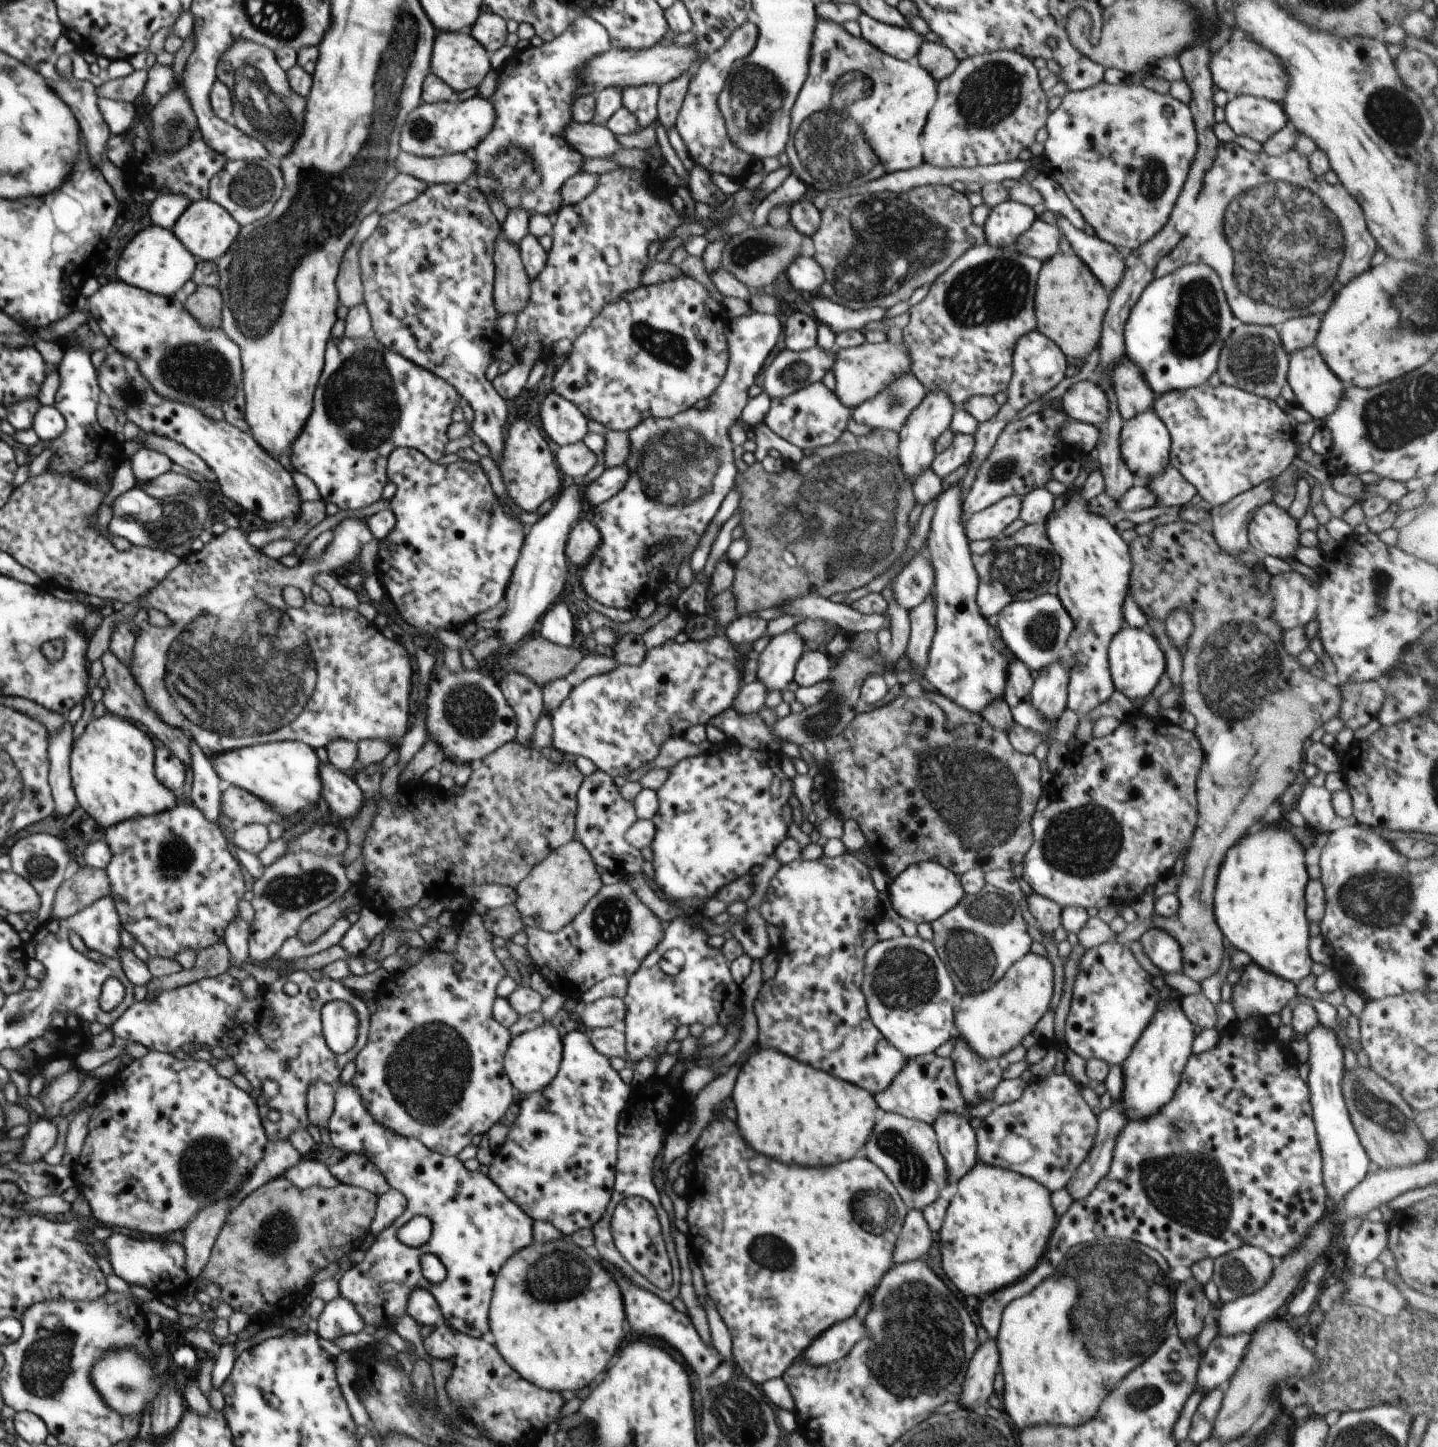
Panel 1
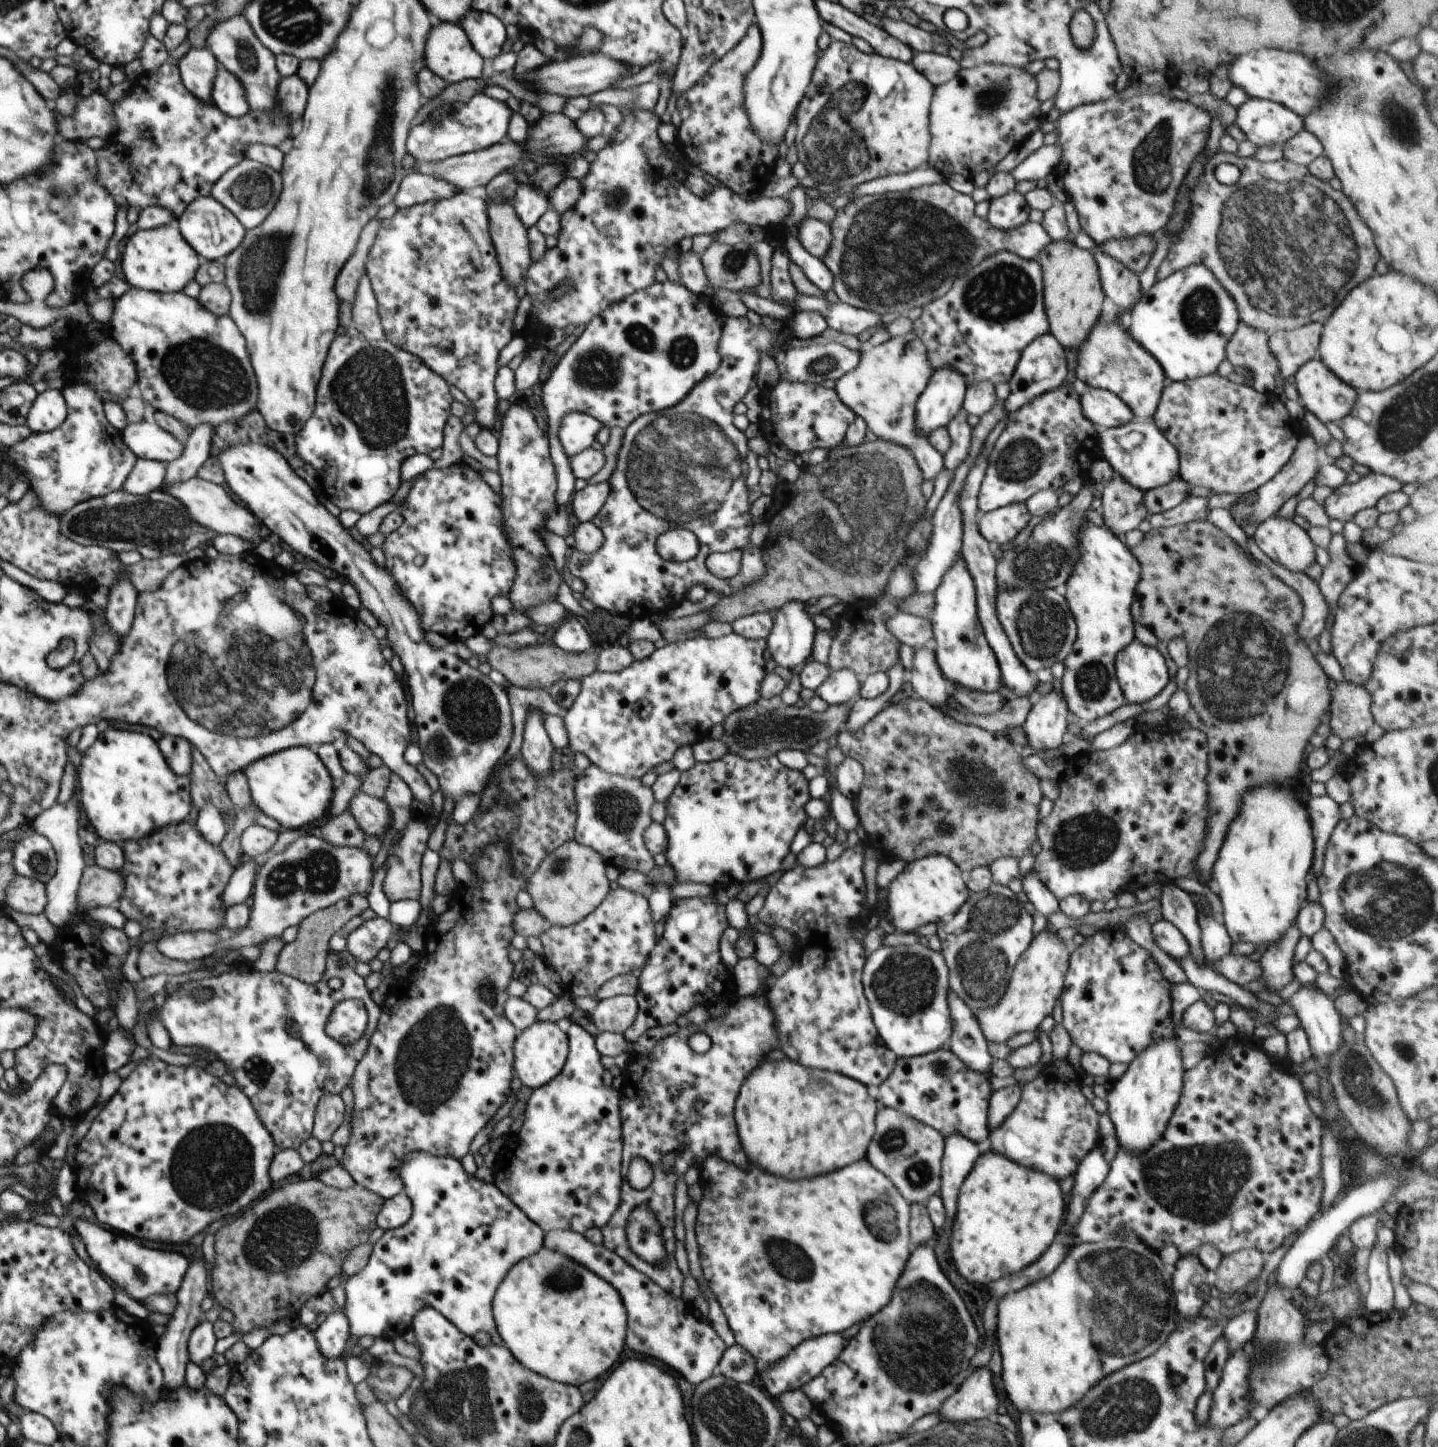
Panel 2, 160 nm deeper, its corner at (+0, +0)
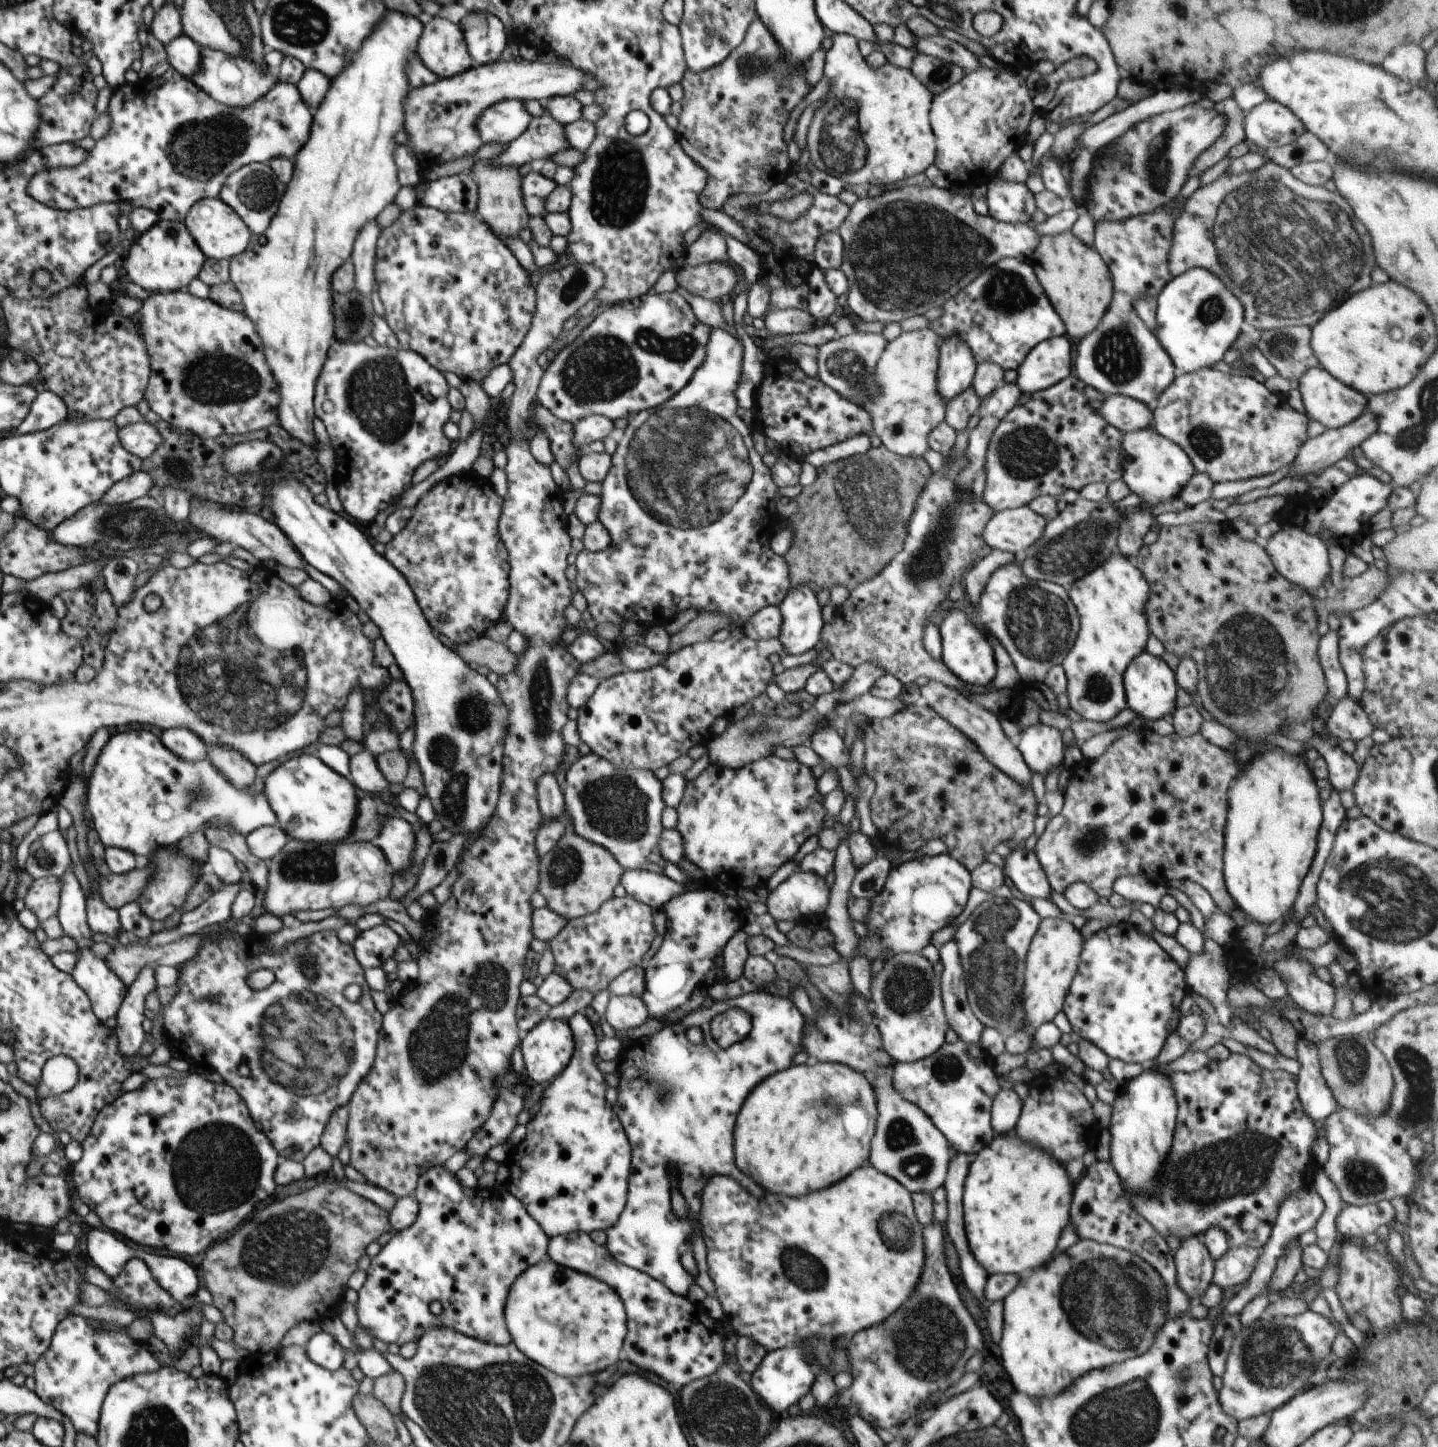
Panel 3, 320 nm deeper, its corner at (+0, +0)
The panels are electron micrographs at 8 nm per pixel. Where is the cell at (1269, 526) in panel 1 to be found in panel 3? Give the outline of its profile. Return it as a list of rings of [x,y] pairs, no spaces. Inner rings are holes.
[[[1283,528],[1268,541],[1263,542],[1275,569],[1292,584],[1301,586],[1315,596],[1318,588],[1330,577],[1328,547],[1318,535],[1308,534],[1304,529]]]

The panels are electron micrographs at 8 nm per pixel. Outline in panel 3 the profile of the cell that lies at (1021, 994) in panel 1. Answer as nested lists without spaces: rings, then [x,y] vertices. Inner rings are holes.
[[[1047,917],[1041,919],[1038,930],[1031,940],[1025,960],[1022,1004],[1027,1012],[1025,1023],[1030,1030],[1049,1023],[1063,1010],[1066,995],[1076,974],[1084,939],[1069,919]]]

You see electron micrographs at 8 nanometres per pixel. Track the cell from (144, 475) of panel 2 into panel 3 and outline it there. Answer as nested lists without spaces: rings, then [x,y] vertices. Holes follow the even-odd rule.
[[[140,470],[124,480],[118,481],[116,485],[106,492],[100,502],[103,505],[128,504],[133,500],[148,495],[152,485],[153,478],[148,474],[148,471]]]

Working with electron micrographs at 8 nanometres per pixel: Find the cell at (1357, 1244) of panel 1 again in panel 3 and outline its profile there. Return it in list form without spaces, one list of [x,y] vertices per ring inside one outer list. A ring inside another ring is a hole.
[[[1380,1200],[1373,1205],[1344,1204],[1336,1219],[1337,1231],[1345,1240],[1362,1239],[1379,1226],[1388,1225],[1395,1218],[1395,1208],[1389,1200]]]

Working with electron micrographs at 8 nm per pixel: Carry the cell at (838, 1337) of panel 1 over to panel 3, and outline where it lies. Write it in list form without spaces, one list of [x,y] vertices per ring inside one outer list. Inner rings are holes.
[[[800,1344],[768,1351],[762,1362],[758,1363],[756,1370],[753,1370],[747,1378],[753,1391],[765,1402],[765,1405],[778,1414],[782,1412],[786,1414],[792,1404],[798,1403],[803,1396],[810,1393],[814,1380],[814,1367],[809,1363]]]

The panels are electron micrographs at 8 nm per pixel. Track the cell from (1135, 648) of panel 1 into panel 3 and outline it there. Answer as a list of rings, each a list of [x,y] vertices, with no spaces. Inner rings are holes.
[[[1147,651],[1140,653],[1127,666],[1123,674],[1123,683],[1127,706],[1145,721],[1168,719],[1168,714],[1177,708],[1176,692],[1178,692],[1179,686],[1175,679],[1175,673],[1162,657],[1154,656]]]

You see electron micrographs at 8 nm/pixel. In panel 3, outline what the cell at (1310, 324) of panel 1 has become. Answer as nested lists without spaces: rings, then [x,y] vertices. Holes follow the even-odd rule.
[[[1308,325],[1265,330],[1256,344],[1277,373],[1294,386],[1307,370],[1320,366],[1312,352],[1311,332]]]

